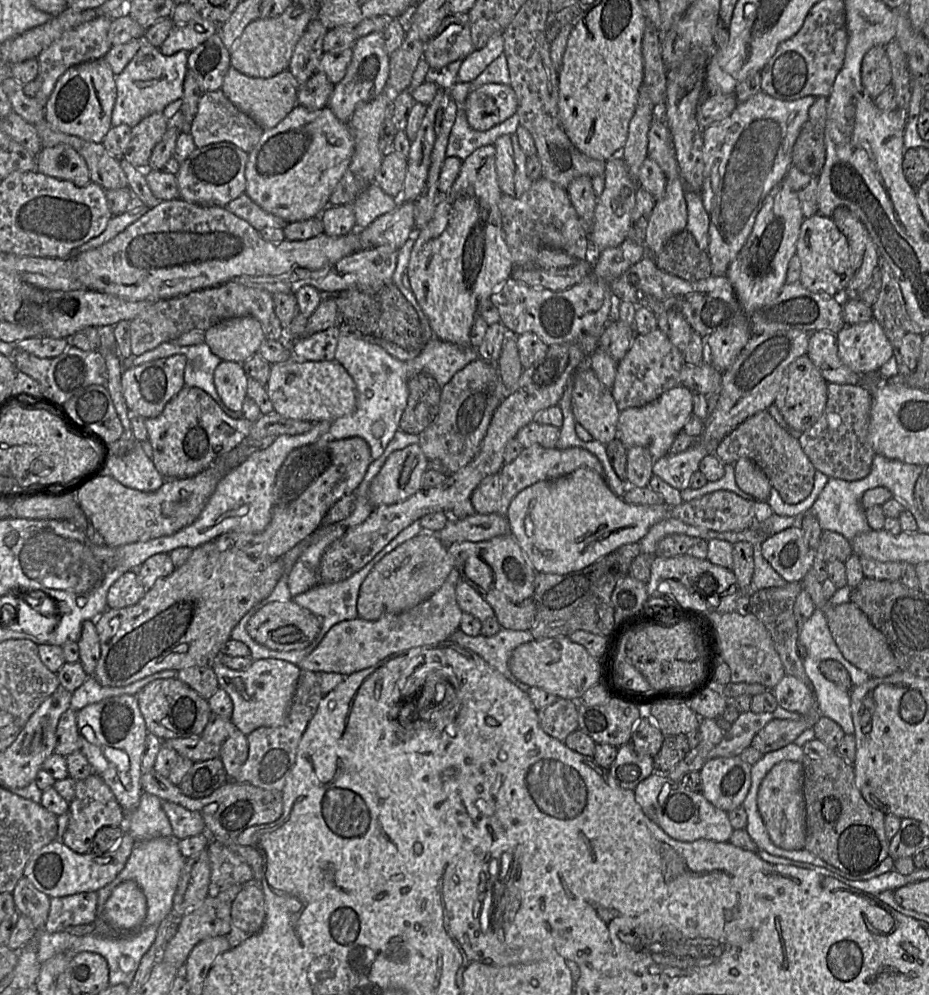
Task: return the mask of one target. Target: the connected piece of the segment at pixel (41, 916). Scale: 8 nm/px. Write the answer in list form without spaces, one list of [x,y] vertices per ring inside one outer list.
[[[24,877],[18,881],[12,894],[17,913],[31,918],[37,933],[44,930],[51,899]]]

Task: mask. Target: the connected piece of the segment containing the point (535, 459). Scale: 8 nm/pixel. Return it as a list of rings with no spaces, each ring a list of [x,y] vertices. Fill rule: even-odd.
[[[534,444],[528,448],[524,448],[514,460],[505,463],[499,471],[500,501],[497,513],[506,517],[511,501],[526,487],[539,481],[562,477],[579,468],[589,468],[603,477],[603,466],[600,460],[593,453],[584,448],[544,448],[539,444]]]

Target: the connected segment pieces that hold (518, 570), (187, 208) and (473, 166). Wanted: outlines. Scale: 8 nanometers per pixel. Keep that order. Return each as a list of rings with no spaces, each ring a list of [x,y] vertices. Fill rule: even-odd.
[[[511,533],[481,542],[457,542],[447,546],[460,579],[489,603],[501,628],[530,630],[536,614],[534,579],[536,571]]]
[[[177,198],[162,201],[159,205],[149,209],[146,214],[144,214],[134,223],[130,224],[126,229],[124,229],[110,241],[95,249],[88,250],[74,257],[73,270],[78,280],[84,285],[85,289],[106,293],[130,301],[156,301],[184,296],[194,291],[215,287],[229,282],[239,276],[277,276],[281,274],[287,274],[296,269],[319,270],[330,266],[343,257],[349,256],[360,250],[362,250],[362,245],[357,230],[353,230],[350,233],[339,237],[332,237],[323,233],[308,240],[290,241],[285,239],[280,243],[272,243],[264,240],[260,236],[260,233],[257,229],[251,226],[247,221],[230,212],[226,207],[199,204]]]
[[[486,145],[476,149],[462,161],[459,175],[450,191],[437,203],[427,225],[417,231],[407,267],[411,289],[427,316],[435,337],[463,348],[471,347],[470,331],[478,317],[479,302],[489,299],[511,277],[514,268],[502,229],[499,211],[502,193],[498,185],[495,159],[495,146]]]

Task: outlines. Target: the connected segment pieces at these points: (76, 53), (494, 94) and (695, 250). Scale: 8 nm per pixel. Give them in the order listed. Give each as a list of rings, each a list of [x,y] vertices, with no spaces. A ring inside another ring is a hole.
[[[99,16],[89,22],[67,31],[58,40],[44,49],[37,57],[39,64],[40,89],[35,95],[37,101],[45,107],[58,79],[71,67],[104,58],[112,48],[108,39],[108,31],[113,18]]]
[[[486,84],[471,91],[463,105],[471,128],[486,131],[517,111],[517,97],[510,85]]]
[[[686,229],[672,237],[653,259],[661,271],[687,281],[698,281],[711,275],[707,251],[700,249]]]

